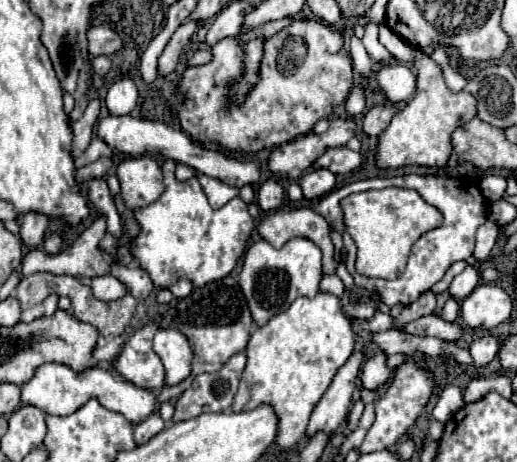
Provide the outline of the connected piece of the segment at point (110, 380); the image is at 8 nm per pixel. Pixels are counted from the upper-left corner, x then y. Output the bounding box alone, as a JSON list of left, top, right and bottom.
[20,363,156,423]

